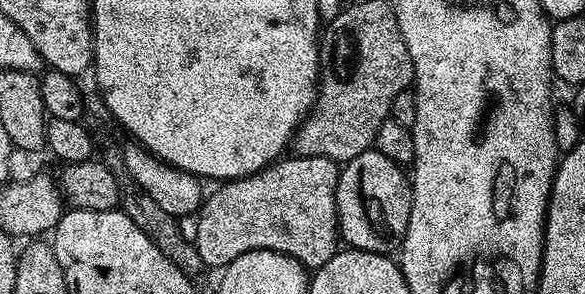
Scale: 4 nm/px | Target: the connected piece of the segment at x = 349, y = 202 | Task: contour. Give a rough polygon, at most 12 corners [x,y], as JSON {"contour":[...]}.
{"contour":[[365,150],[339,169],[338,233],[389,255],[412,212],[411,179]]}

